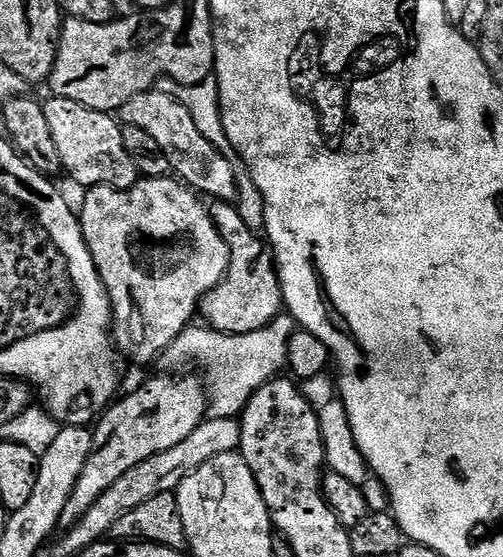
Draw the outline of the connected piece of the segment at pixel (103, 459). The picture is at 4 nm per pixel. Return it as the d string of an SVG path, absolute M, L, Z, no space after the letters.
M171 374L175 375L159 375L156 379L149 380L144 387L129 392L123 400L120 398L118 401L112 402L98 422L94 424L91 452L85 461L85 469L81 471L81 477L77 479L77 485L69 497L69 501L65 501L65 509L59 518L60 528L74 527L81 521L81 517L85 517L85 513L89 513L89 509L95 504L97 497L101 497L101 493L105 493L105 489L109 489L109 485L113 485L113 481L121 481L121 477L125 477L125 473L129 473L129 469L141 465L141 461L149 461L149 457L153 457L157 453L165 453L165 449L173 449L173 445L181 445L181 441L185 441L185 437L189 437L189 433L193 433L193 429L197 429L197 425L208 418L209 396L202 378L198 374Z

